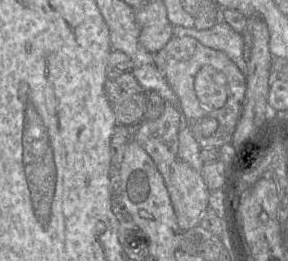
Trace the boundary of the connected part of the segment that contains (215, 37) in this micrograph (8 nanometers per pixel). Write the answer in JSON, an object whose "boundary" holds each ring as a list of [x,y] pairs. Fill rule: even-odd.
{"boundary":[[[219,20],[207,30],[173,26],[173,36],[190,36],[206,47],[224,52],[247,77],[247,65],[243,58],[242,34],[235,32],[225,21]]]}

